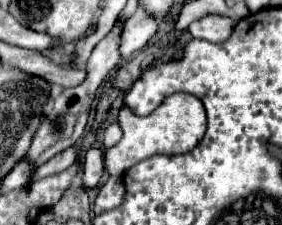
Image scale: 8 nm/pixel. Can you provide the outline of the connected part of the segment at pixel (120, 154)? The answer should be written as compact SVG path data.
M173 93L165 103L147 117L137 117L127 105L121 105L119 125L123 136L119 143L105 152L105 170L111 176L122 177L135 163L155 155L155 153L187 153L191 151L205 135L207 119L203 103L187 93Z

